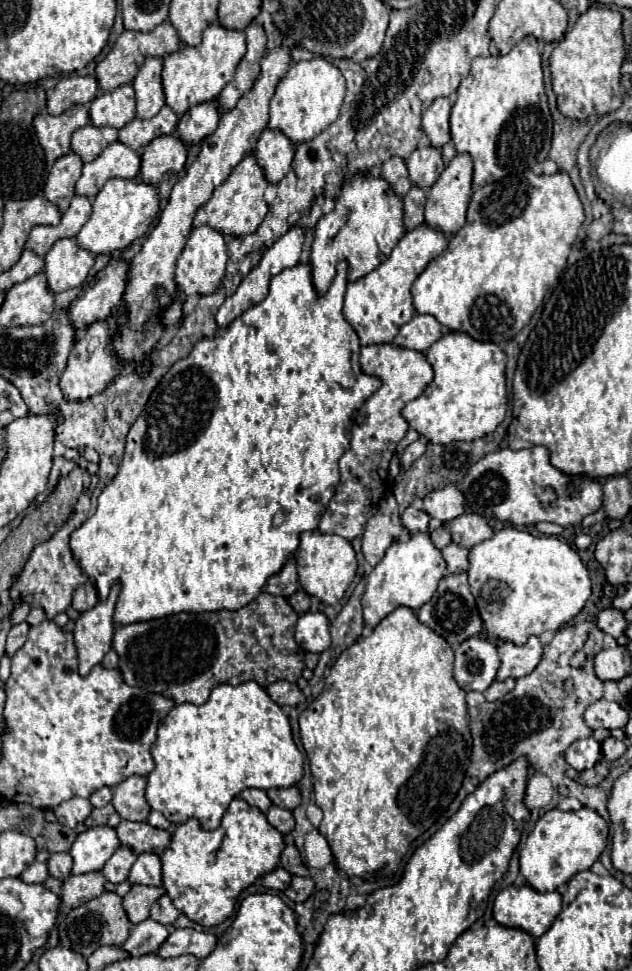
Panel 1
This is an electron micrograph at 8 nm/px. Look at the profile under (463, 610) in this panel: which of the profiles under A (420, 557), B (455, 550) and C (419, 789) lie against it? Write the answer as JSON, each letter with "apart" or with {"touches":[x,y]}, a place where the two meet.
{"A":{"touches":[433,592]},"B":{"touches":[456,573]},"C":{"touches":[434,631]}}

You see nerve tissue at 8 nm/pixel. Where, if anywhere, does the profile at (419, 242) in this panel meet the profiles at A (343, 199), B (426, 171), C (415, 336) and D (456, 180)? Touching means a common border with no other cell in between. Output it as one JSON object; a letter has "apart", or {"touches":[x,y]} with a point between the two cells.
{"A":{"touches":[381,262]},"B":"apart","C":{"touches":[403,325]},"D":{"touches":[437,228]}}

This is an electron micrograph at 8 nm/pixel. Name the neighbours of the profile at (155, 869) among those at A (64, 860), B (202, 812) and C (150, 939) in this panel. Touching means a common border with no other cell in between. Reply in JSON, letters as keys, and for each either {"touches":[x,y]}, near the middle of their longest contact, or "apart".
{"A":"apart","B":"apart","C":"apart"}

